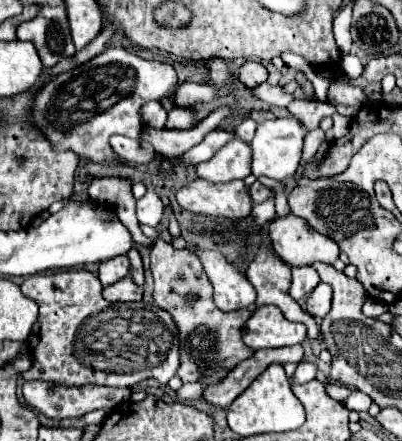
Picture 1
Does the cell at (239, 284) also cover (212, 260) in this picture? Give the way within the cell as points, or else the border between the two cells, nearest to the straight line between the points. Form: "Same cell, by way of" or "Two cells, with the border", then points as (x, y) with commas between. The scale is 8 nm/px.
Same cell, by way of (223, 274)

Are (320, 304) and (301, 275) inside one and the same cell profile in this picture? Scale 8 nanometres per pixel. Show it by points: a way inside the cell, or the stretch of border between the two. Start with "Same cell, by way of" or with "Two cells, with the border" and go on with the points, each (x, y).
Two cells, with the border (304, 301), (306, 296), (309, 296), (313, 292), (313, 289), (315, 289), (315, 287), (317, 287), (317, 285), (320, 282)

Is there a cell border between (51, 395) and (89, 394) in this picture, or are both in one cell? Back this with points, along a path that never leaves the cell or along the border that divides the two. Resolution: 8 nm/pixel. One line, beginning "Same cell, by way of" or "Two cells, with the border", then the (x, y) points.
Same cell, by way of (89, 396)

